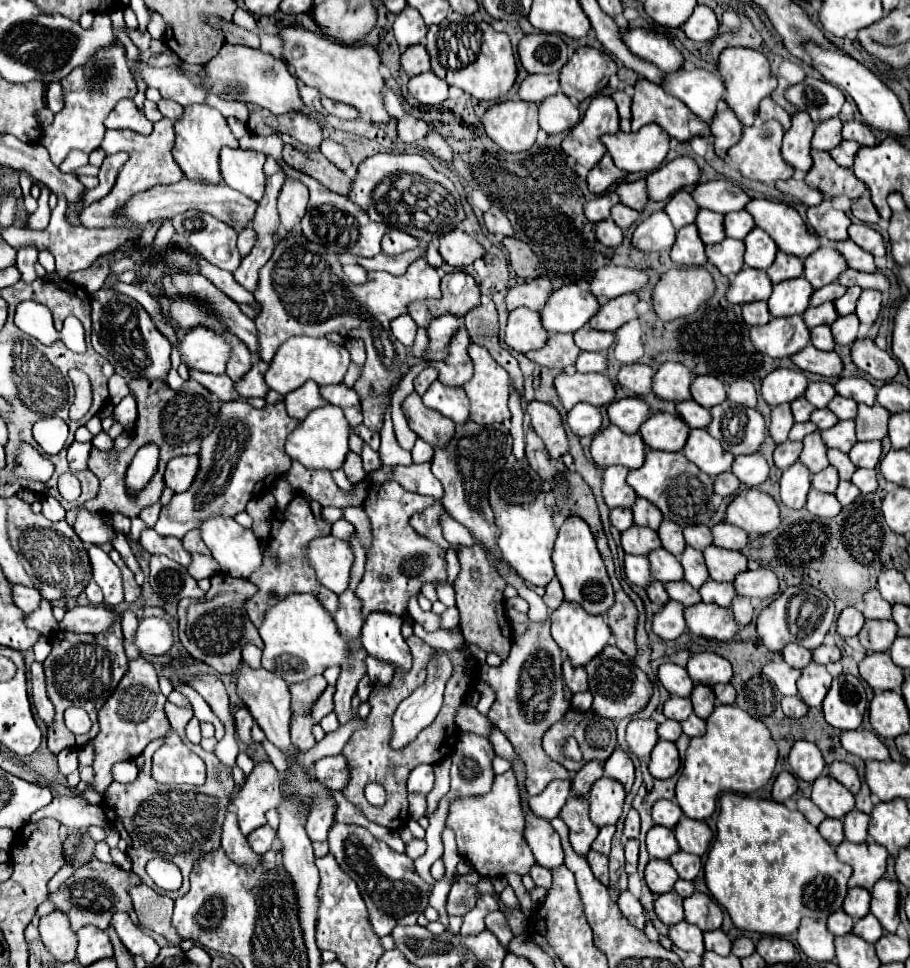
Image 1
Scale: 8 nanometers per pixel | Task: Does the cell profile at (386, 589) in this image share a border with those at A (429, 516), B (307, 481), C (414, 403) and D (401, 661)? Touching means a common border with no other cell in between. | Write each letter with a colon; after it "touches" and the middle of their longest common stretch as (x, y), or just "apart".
A: touches (423, 535)
B: touches (366, 494)
C: apart
D: touches (383, 612)

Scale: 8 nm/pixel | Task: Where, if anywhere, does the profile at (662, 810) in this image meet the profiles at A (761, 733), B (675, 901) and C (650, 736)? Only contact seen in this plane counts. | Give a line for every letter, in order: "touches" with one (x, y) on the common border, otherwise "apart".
A: touches (679, 806)
B: apart
C: apart

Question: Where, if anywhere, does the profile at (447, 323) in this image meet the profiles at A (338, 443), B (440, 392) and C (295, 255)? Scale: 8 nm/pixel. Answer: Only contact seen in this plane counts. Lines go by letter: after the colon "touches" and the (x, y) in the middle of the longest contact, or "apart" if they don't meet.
A: apart
B: apart
C: touches (424, 352)

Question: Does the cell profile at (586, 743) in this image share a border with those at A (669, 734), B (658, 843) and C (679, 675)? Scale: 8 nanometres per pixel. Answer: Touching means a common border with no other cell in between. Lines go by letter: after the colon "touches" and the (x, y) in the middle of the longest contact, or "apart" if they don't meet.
A: apart
B: apart
C: apart

